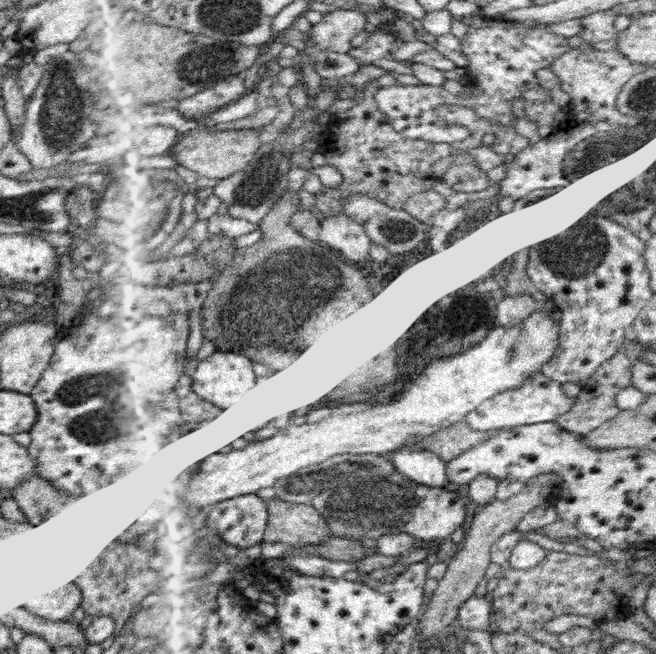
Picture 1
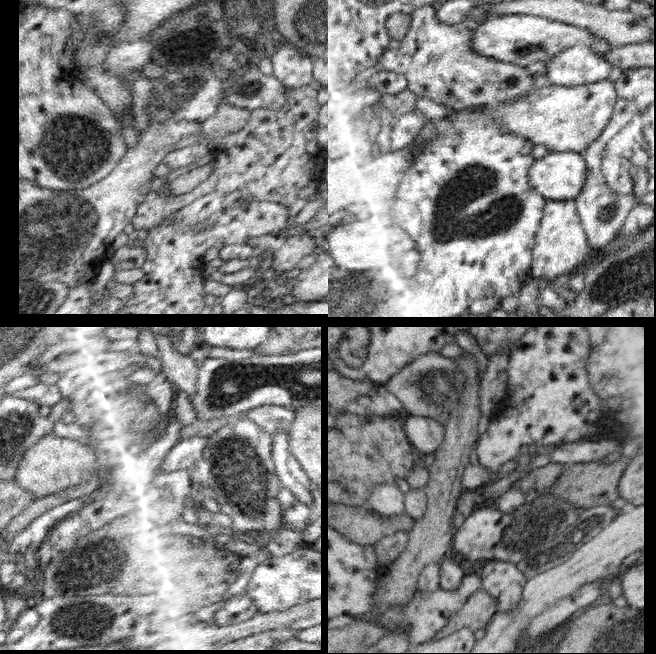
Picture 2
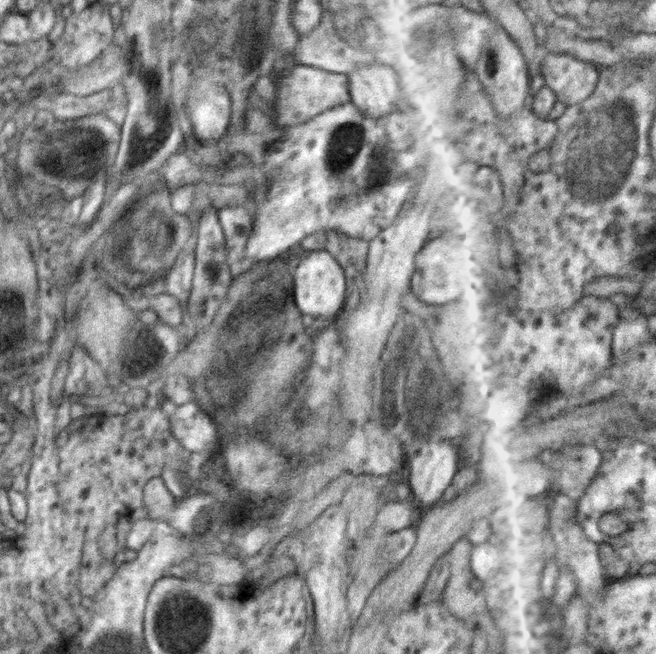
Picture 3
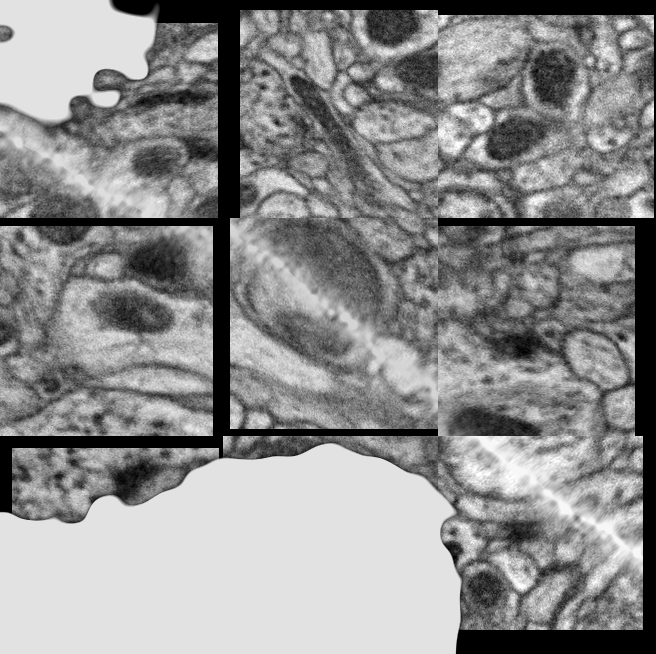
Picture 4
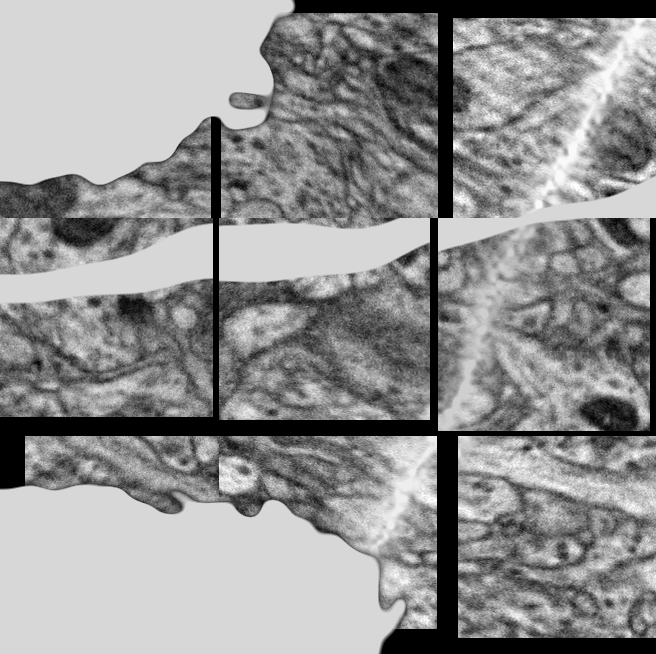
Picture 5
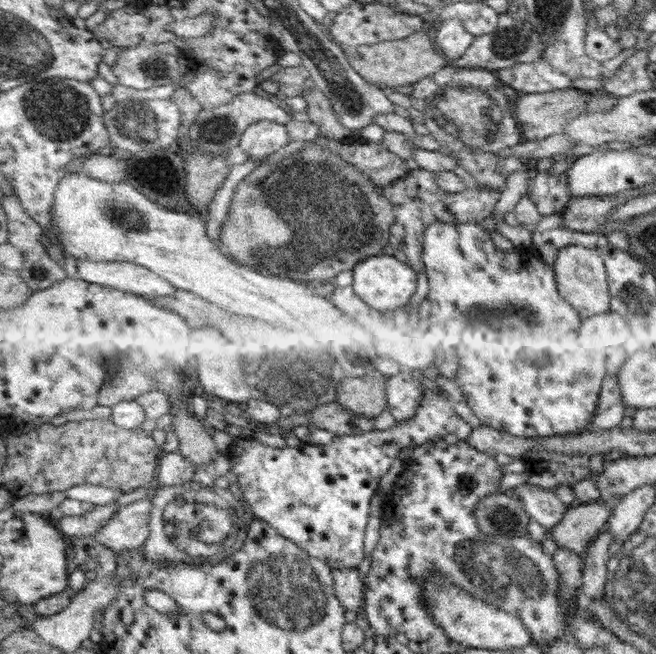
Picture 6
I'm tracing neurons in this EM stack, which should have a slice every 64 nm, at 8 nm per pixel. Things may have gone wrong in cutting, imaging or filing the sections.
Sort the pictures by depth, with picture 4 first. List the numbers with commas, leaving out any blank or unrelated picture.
4, 6, 1, 2, 3, 5

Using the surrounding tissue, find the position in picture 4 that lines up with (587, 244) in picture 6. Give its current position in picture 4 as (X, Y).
(594, 329)

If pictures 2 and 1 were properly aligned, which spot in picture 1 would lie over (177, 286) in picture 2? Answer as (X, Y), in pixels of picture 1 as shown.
(495, 65)

